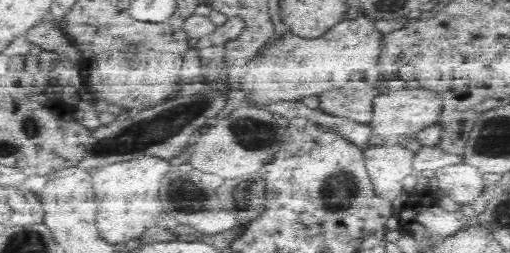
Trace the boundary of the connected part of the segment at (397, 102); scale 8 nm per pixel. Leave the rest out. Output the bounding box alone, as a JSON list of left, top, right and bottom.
[369,88,442,142]

